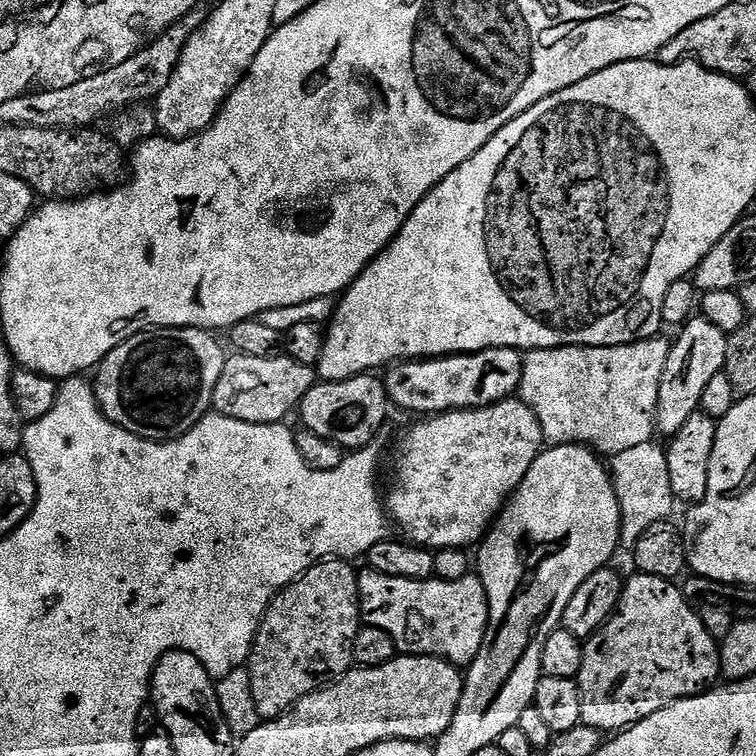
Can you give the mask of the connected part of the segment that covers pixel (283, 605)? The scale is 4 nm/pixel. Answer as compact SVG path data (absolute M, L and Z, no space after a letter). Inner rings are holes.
M339 558L322 560L272 599L272 604L260 623L252 655L246 665L250 674L250 687L254 689L254 706L258 706L258 714L262 718L283 716L303 696L309 696L311 692L331 684L353 667L354 638L360 632L362 621L360 580L352 567L349 561Z

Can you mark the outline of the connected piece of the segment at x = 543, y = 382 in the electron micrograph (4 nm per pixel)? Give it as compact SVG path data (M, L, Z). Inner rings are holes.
M653 338L609 348L582 348L572 344L568 348L531 349L524 356L519 399L525 400L534 410L549 445L582 444L611 458L622 450L642 446L642 442L657 435L658 394L669 347L667 339Z

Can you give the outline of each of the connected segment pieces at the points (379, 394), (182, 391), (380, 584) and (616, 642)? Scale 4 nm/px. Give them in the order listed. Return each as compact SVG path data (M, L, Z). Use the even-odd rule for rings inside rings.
M365 374L349 380L317 382L300 400L298 415L304 419L303 427L340 445L345 450L365 448L377 439L380 427L388 416L390 401L383 379Z
M153 328L122 342L94 372L96 401L105 418L143 440L175 440L186 435L203 416L209 415L214 390L224 369L226 352L212 336L215 335L203 328Z
M375 573L372 584L371 627L386 630L401 653L409 656L440 656L457 666L471 665L488 629L488 595L479 575L467 574L457 580L433 578L415 580L390 574Z
M645 572L635 575L627 577L615 612L595 634L587 637L584 644L582 670L578 677L582 702L580 718L586 727L597 728L602 734L615 734L642 718L650 718L650 714L670 706L670 702L697 696L722 676L717 637L703 624L700 613L690 607L683 591L671 580Z

